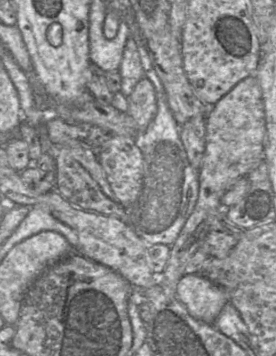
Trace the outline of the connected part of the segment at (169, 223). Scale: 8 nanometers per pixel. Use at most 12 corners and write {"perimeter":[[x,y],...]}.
{"perimeter":[[139,28],[131,36],[157,96],[135,137],[142,189],[128,225],[173,245],[192,213],[199,172]]}

